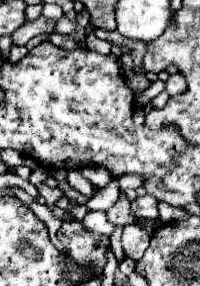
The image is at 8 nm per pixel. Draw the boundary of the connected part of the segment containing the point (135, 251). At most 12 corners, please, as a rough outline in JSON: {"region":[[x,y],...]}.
{"region":[[123,227],[124,254],[140,260],[150,244],[150,232]]}

